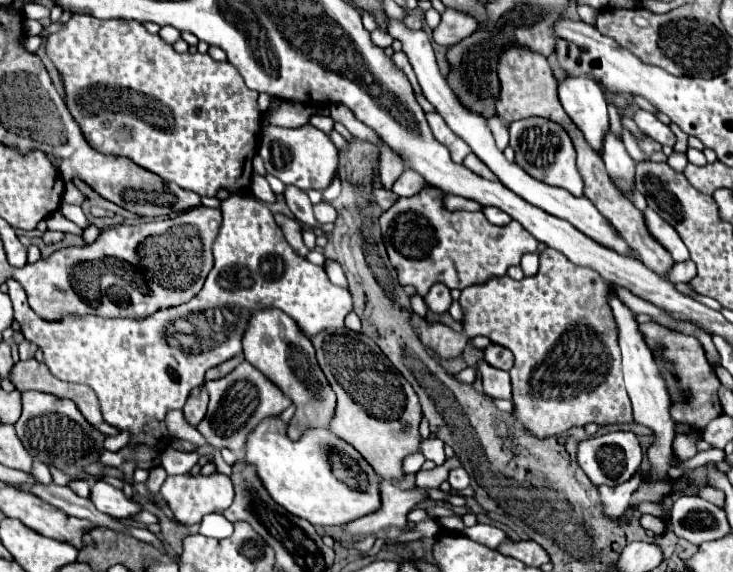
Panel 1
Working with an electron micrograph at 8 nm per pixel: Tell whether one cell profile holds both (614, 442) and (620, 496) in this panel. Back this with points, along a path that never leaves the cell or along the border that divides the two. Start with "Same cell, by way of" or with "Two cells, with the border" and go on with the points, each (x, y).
Two cells, with the border (598, 488), (601, 485), (617, 488), (617, 485), (625, 484), (625, 481), (629, 481), (631, 477), (640, 472)

